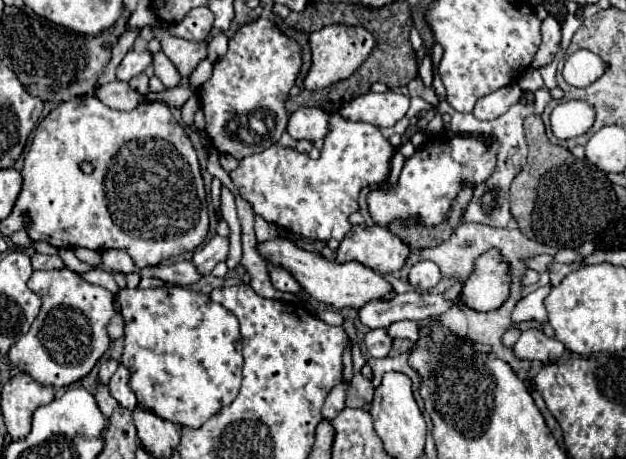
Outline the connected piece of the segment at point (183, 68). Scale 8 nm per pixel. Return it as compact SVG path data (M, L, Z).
M151 25L151 33L161 41L165 55L177 65L183 77L189 77L199 61L207 57L207 41L185 41L181 37L175 37L169 27L161 25Z

